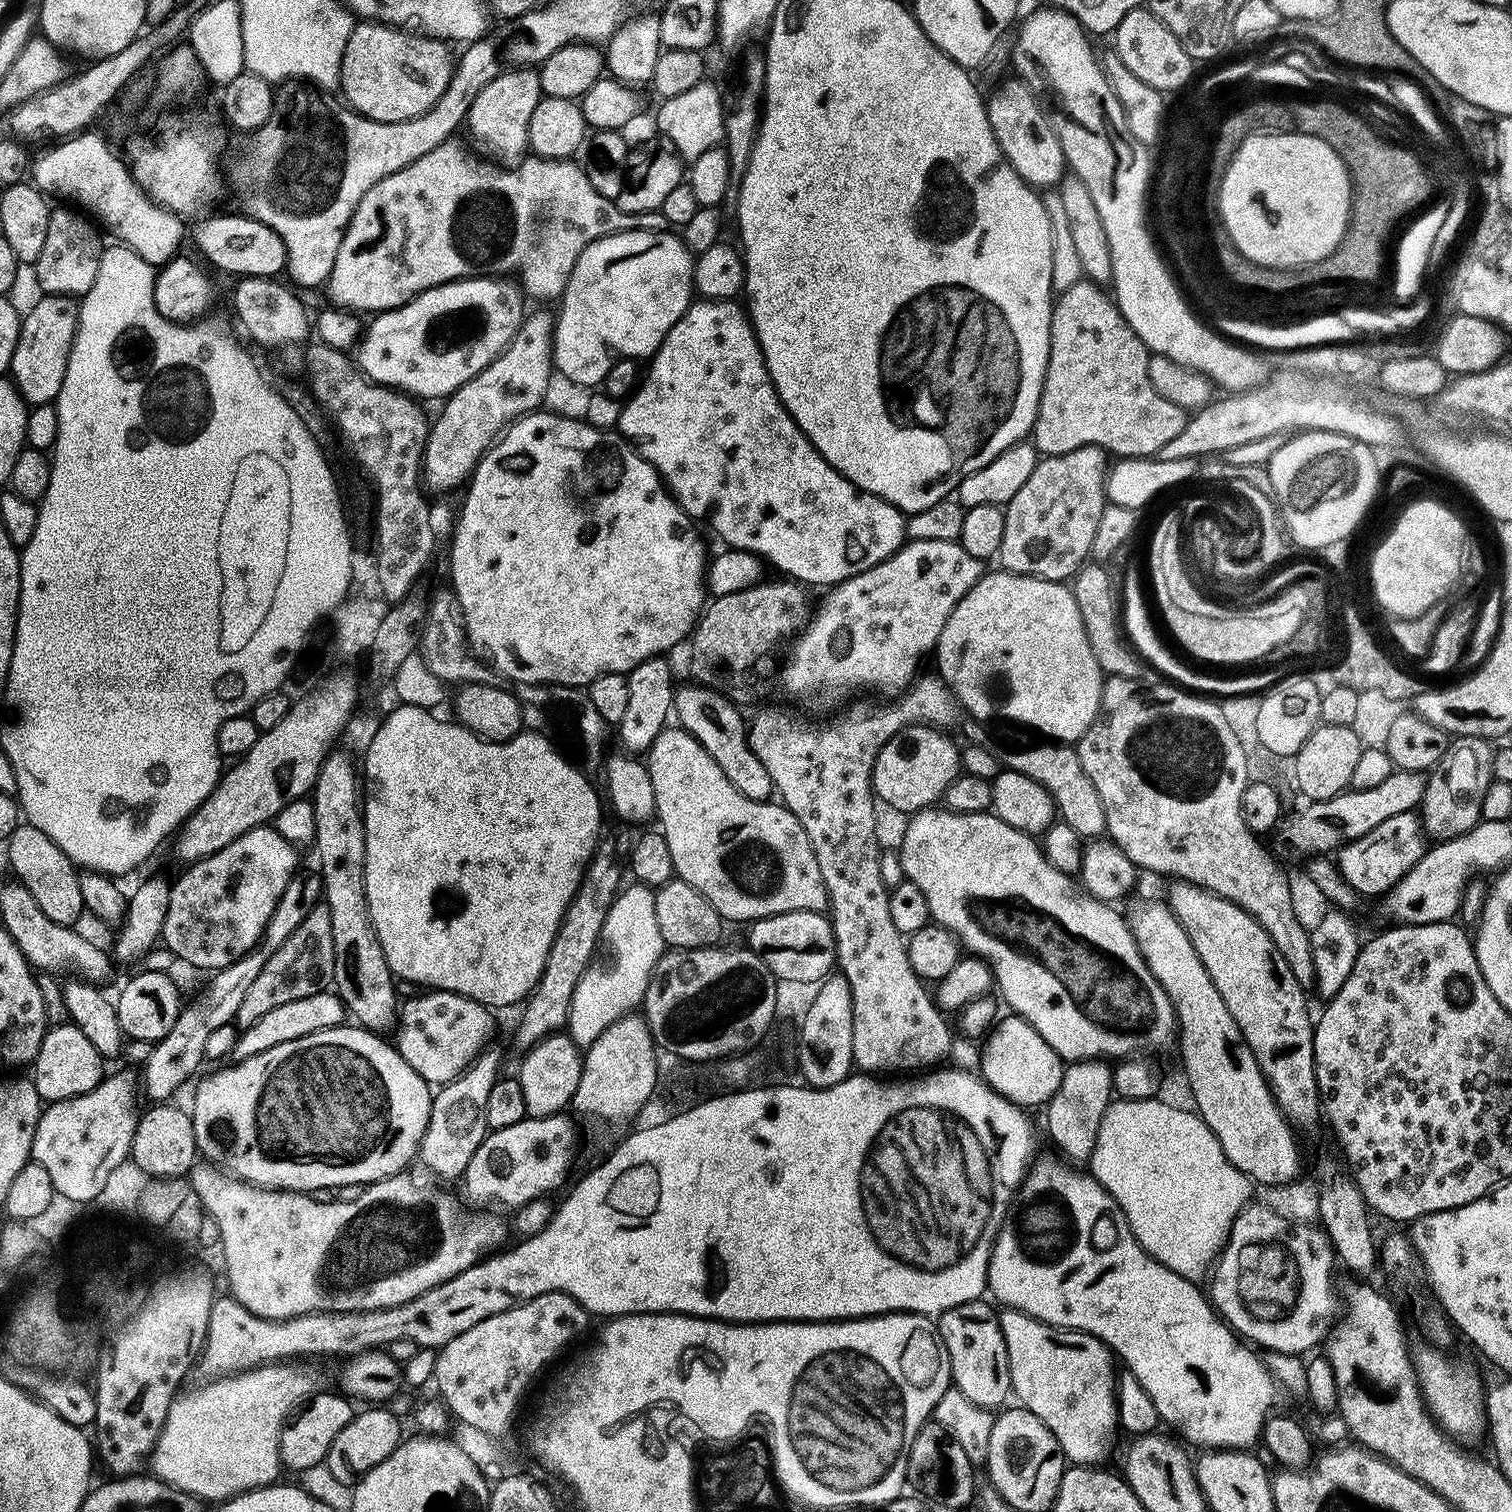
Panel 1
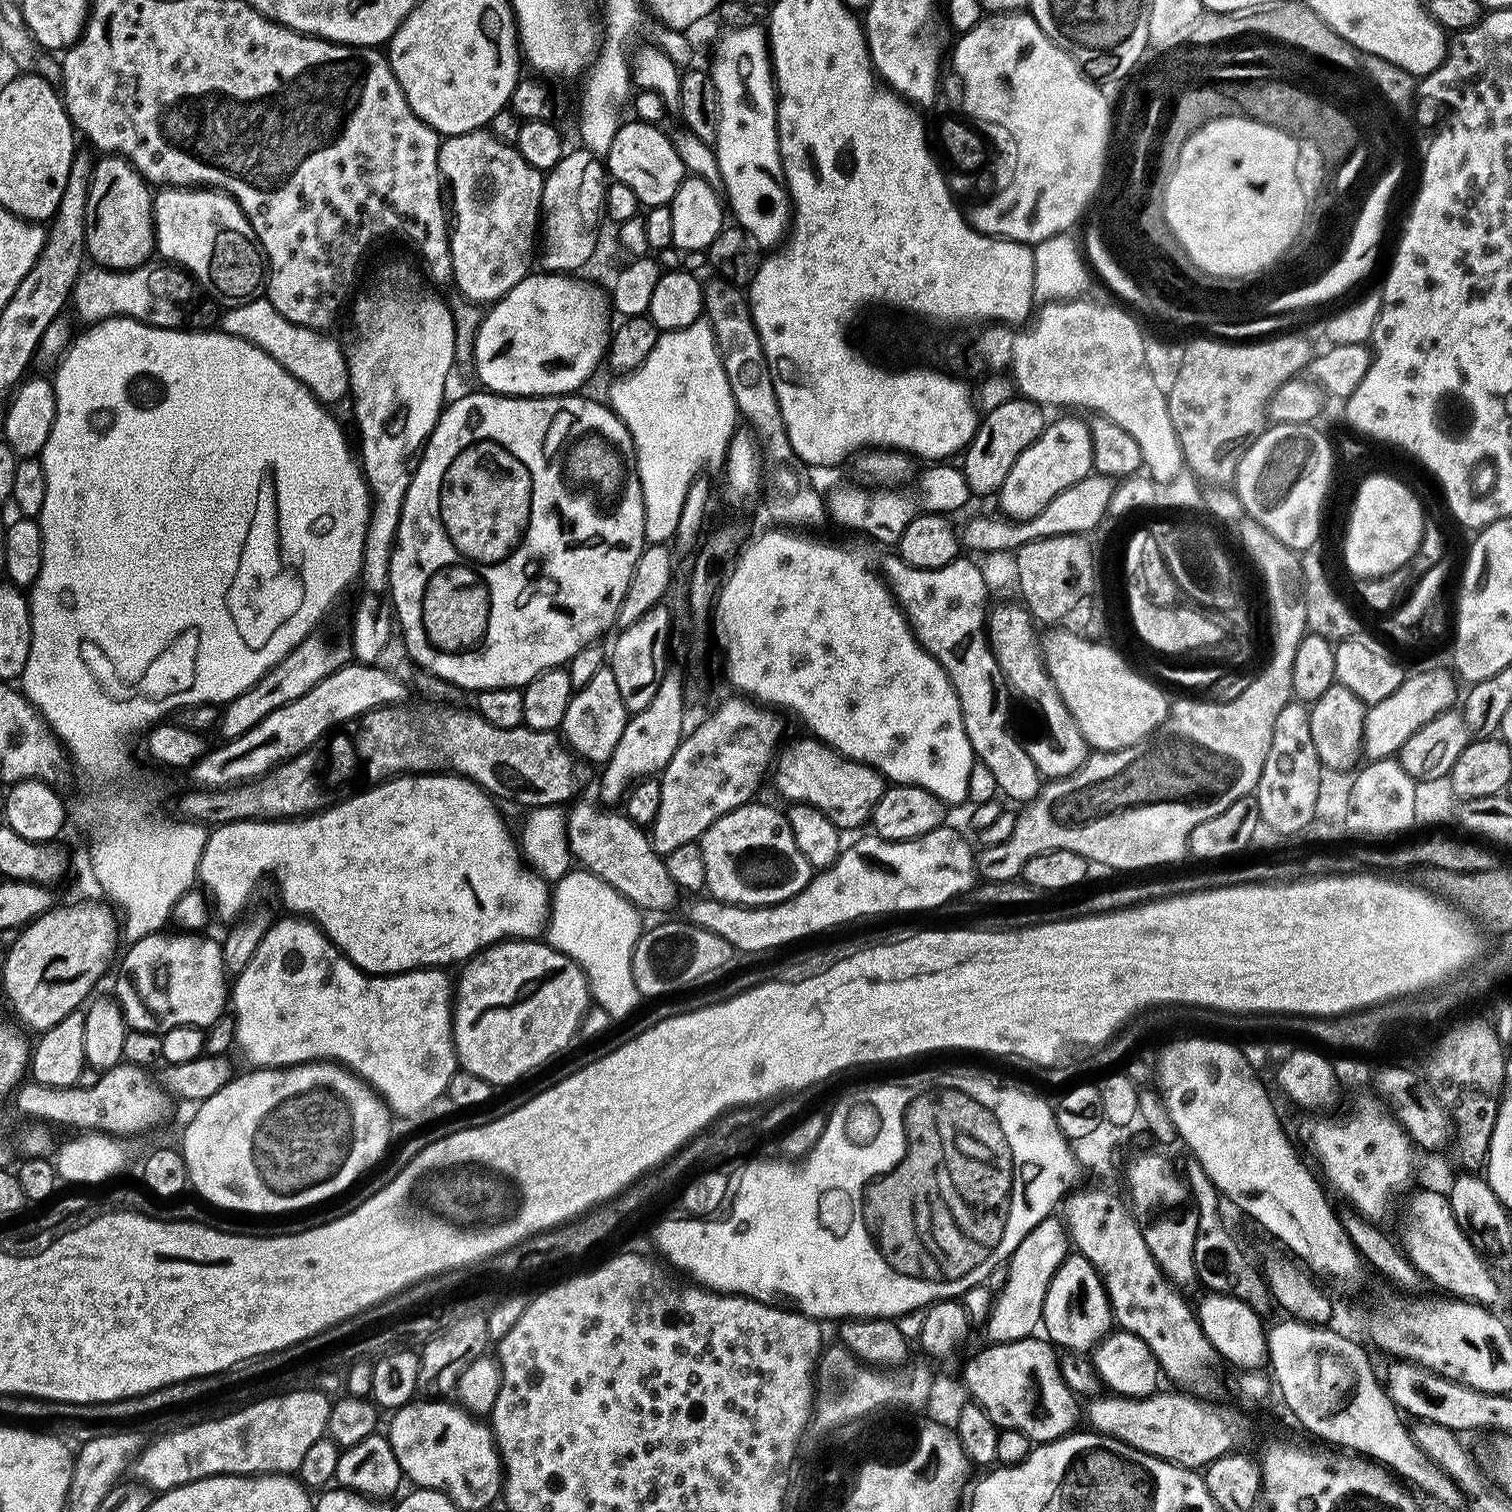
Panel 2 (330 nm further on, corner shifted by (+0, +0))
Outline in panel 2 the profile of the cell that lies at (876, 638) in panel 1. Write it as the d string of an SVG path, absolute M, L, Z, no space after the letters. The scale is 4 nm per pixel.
M1068 416L1065 420L1056 420L1045 427L1044 433L1010 466L1010 474L1006 474L1006 482L1002 482L998 493L1000 499L999 511L1009 520L1029 520L1034 518L1048 505L1062 490L1074 486L1082 478L1086 478L1093 471L1092 467L1092 429L1087 423Z

